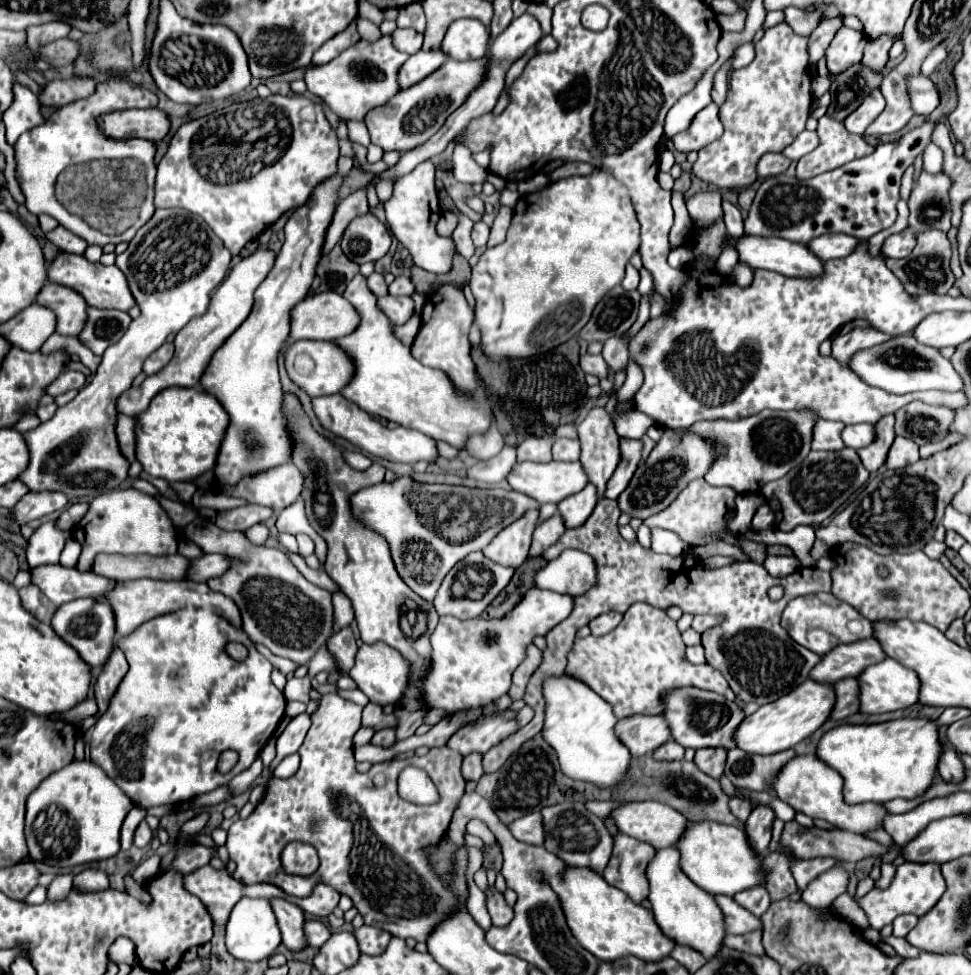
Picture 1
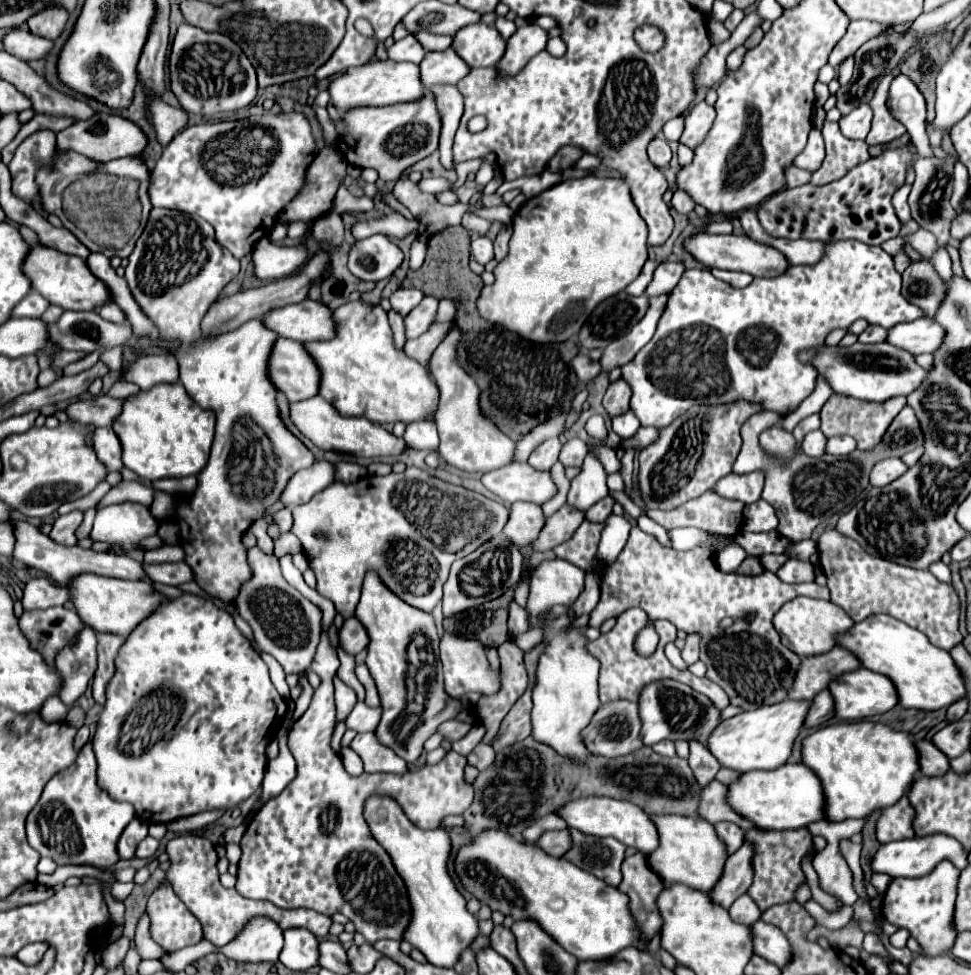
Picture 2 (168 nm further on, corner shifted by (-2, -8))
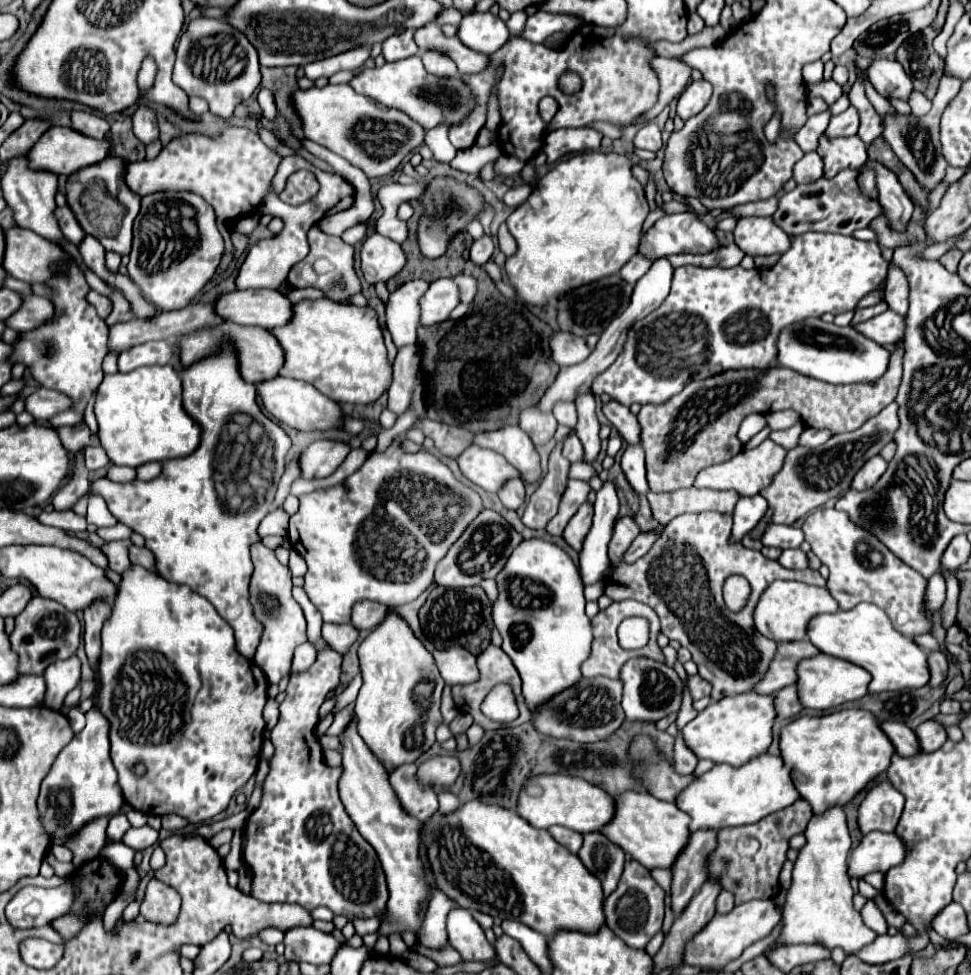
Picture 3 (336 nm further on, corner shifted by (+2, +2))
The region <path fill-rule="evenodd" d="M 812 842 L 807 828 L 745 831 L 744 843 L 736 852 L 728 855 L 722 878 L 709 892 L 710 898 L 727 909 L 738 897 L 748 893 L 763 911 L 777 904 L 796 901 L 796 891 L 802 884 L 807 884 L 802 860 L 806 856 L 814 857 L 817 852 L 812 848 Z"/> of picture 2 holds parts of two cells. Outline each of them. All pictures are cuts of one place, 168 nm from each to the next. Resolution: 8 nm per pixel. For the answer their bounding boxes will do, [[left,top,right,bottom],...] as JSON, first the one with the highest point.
[[745,828,817,911],[709,839,755,909]]

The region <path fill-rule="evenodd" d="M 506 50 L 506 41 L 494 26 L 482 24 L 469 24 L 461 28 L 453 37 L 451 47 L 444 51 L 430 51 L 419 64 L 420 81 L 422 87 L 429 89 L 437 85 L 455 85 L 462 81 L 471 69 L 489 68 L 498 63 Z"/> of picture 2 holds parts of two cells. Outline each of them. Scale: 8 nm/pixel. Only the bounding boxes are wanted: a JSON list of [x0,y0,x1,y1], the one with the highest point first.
[[451,21,506,68],[419,47,471,87]]

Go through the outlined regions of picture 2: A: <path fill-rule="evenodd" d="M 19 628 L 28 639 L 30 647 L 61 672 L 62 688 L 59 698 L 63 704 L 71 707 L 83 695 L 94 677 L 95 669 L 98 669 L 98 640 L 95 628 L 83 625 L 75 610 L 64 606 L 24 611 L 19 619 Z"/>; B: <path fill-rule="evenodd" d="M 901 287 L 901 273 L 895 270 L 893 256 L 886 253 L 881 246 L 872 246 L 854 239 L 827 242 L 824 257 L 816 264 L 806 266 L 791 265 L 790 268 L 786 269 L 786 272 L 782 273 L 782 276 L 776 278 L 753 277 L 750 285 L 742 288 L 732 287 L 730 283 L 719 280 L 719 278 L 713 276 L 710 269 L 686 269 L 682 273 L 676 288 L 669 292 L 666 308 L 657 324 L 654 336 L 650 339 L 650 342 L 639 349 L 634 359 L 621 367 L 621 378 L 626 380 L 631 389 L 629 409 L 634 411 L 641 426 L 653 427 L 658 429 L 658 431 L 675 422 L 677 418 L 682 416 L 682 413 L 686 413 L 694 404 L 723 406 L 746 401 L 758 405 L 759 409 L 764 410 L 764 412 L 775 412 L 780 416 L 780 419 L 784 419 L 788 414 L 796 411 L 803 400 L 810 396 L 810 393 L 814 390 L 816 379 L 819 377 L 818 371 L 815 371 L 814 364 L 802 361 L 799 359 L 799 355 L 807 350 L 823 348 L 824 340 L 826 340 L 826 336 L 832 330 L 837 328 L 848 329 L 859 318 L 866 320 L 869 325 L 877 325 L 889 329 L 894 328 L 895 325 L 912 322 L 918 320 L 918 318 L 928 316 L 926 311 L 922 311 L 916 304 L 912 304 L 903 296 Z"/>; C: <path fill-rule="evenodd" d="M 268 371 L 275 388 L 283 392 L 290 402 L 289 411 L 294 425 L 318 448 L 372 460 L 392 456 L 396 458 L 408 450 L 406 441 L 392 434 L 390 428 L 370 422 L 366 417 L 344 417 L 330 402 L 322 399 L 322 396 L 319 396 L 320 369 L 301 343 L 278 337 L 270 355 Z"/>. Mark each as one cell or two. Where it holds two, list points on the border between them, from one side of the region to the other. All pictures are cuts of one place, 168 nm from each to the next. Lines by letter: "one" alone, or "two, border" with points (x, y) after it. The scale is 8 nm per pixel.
A: two, border (83, 625), (73, 641), (67, 643), (56, 654), (55, 664)
B: one
C: two, border (318, 395), (304, 399), (290, 403)

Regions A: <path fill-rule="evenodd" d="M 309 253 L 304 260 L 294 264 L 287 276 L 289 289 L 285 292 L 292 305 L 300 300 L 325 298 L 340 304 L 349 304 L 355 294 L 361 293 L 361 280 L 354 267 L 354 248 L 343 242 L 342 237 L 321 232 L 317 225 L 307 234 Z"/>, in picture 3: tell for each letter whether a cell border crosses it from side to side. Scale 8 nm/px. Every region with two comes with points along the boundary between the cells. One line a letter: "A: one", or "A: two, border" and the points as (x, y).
A: two, border (289, 287), (316, 287), (324, 297)

